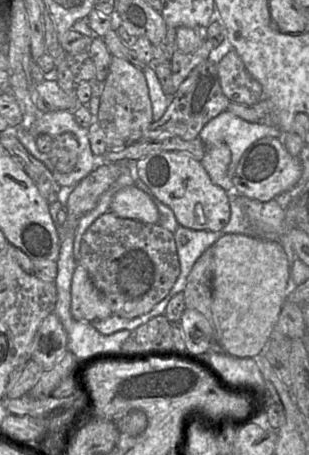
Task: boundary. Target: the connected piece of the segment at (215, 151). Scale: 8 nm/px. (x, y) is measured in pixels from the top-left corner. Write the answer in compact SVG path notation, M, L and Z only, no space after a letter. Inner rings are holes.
M228 111L222 112L211 119L199 133L198 137L205 145L205 154L200 162L215 185L220 186L227 193L235 193L233 176L245 151L262 138L279 137L280 134L281 131L273 126L248 122Z

